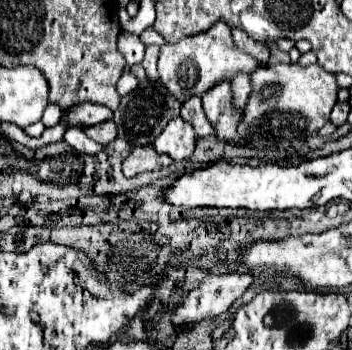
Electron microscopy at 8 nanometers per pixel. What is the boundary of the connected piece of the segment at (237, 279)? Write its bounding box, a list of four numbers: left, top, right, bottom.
[174,273,252,329]

